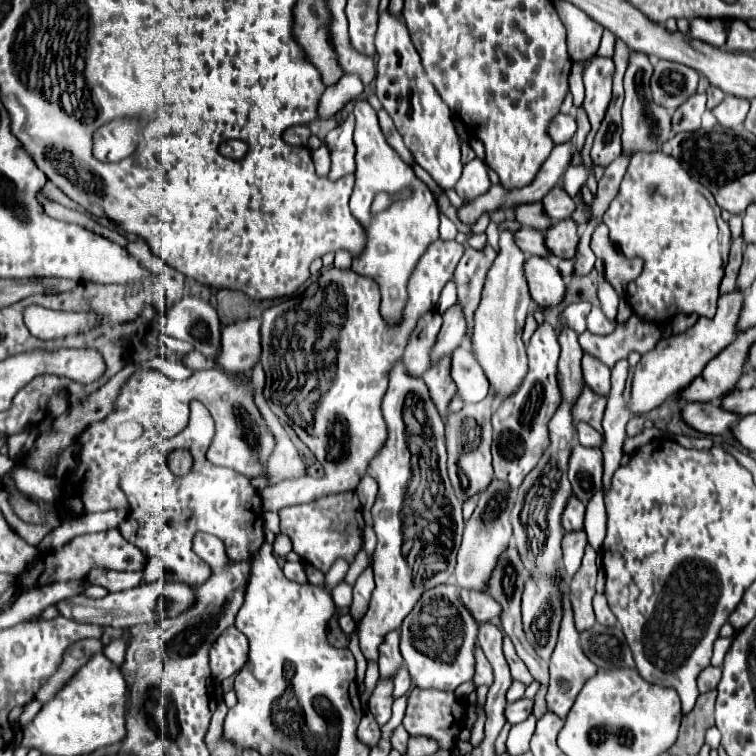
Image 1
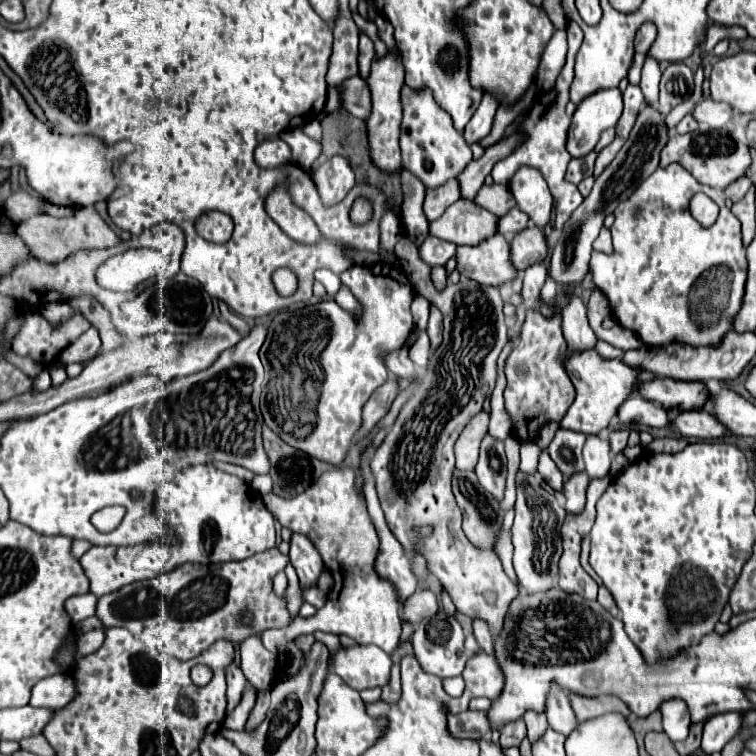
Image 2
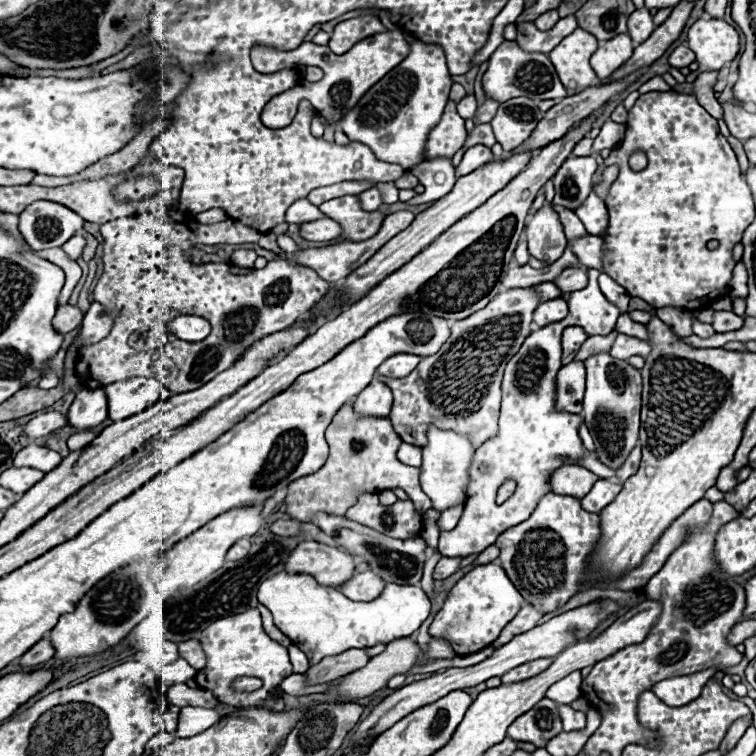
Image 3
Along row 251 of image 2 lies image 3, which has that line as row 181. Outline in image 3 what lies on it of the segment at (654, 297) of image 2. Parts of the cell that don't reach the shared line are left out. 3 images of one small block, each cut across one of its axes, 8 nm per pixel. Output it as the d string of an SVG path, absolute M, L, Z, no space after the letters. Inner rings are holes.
M674 90L648 92L642 94L628 112L624 140L604 160L606 166L616 164L620 168L606 196L610 226L604 236L604 272L624 286L630 296L642 298L654 308L680 306L686 310L700 310L728 292L732 268L736 266L732 248L754 220L754 202L740 168L734 166L739 165L735 152L726 139L721 142L724 150L720 146L717 120L698 104L696 96ZM634 152L644 152L648 158L648 166L640 172L632 170L628 164ZM710 240L716 240L718 248L710 250Z

